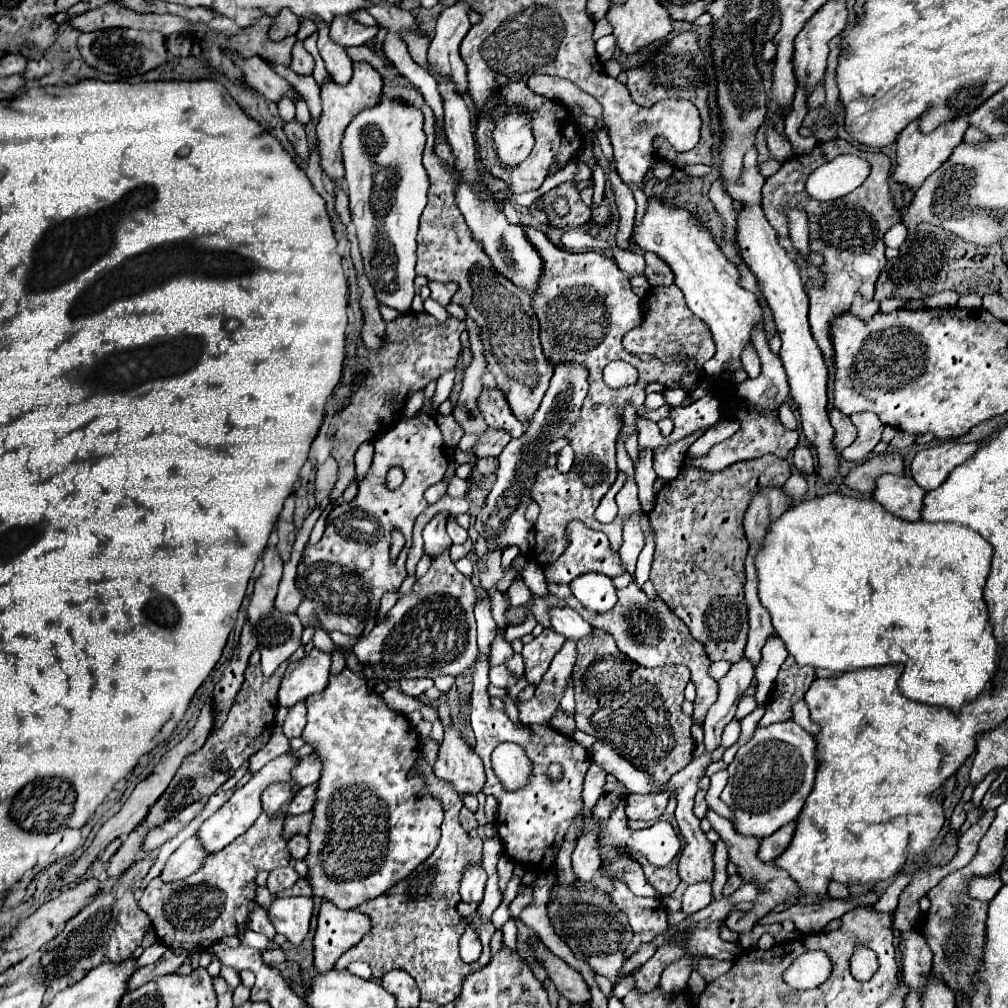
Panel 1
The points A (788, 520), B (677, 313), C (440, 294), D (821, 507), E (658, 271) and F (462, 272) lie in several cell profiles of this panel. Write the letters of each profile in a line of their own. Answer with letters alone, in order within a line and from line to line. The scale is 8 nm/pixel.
A D
B
C
E
F

